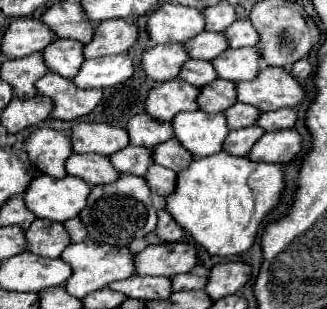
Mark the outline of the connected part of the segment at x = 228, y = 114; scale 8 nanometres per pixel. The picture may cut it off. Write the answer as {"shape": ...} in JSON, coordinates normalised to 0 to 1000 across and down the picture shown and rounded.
{"shape":[[[719,333],[700,353],[682,359],[688,385],[694,385],[694,411],[700,417],[743,417],[743,411],[768,411],[780,398],[780,379],[792,379],[792,353],[749,340],[749,333]]]}

